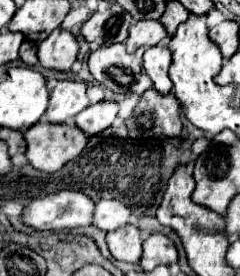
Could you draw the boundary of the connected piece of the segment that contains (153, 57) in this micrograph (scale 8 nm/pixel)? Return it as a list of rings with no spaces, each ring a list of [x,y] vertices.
[[[152,46],[144,52],[144,72],[152,80],[152,88],[160,94],[168,94],[172,90],[172,82],[168,78],[170,66],[170,50],[164,46]]]

